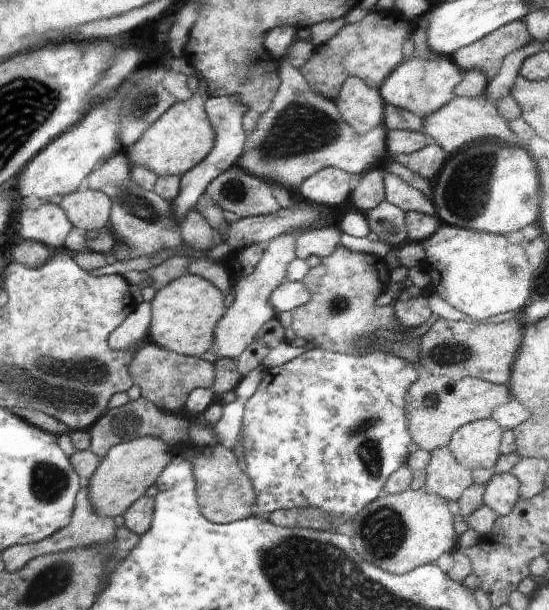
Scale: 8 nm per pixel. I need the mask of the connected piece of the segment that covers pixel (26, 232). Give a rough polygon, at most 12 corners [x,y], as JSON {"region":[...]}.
{"region":[[48,203],[20,216],[20,236],[64,246],[71,219]]}

